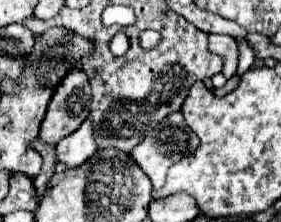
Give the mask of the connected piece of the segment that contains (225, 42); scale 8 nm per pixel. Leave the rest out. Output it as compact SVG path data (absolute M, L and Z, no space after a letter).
M208 34L208 50L216 52L224 58L222 74L226 78L232 78L238 66L238 46L236 40L228 34Z

